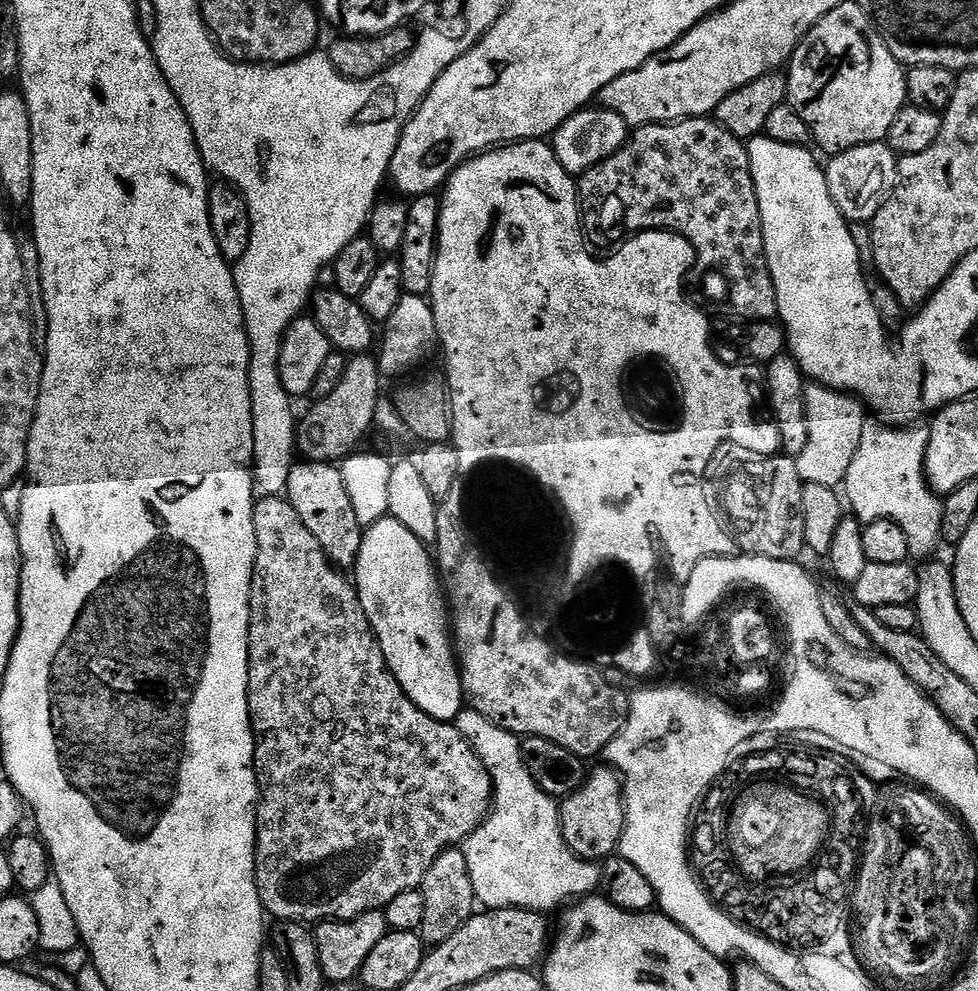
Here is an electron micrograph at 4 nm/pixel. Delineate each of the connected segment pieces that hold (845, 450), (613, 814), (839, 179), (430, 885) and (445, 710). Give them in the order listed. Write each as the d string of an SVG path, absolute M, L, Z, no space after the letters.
M808 382L804 385L804 401L806 402L806 446L802 454L795 457L798 474L805 484L830 486L839 489L843 485L846 474L850 470L850 462L854 462L854 454L858 454L858 446L862 442L864 425L866 423L866 405L859 396L850 392L839 392L837 388L828 388L824 384Z
M611 767L596 768L584 777L584 784L574 794L563 797L560 825L568 849L582 860L603 862L617 851L624 833L624 798L622 784Z
M887 143L854 146L854 150L846 150L842 154L831 157L824 168L824 177L830 190L830 198L838 206L838 210L849 222L864 220L870 222L882 210L882 206L892 196L896 188L896 165L898 157Z
M463 847L447 848L434 860L434 866L426 870L419 889L422 894L422 926L418 929L425 945L435 946L446 942L458 926L462 926L477 911L474 881L470 878L470 866L466 866Z
M393 516L374 522L364 528L362 550L356 559L354 569L356 592L362 602L362 610L376 632L376 640L382 646L388 668L402 686L402 690L430 718L435 720L455 721L461 708L465 707L464 686L460 683L460 670L454 640L450 635L450 612L446 607L446 597L434 567L431 551L402 526Z

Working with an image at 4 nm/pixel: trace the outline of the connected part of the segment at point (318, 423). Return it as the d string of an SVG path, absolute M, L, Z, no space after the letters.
M353 355L338 387L331 394L326 394L326 398L316 400L306 418L298 424L296 446L299 455L304 460L336 464L355 453L363 445L360 443L363 442L364 435L373 431L376 423L376 411L382 399L380 380L382 381L382 373L375 355Z

